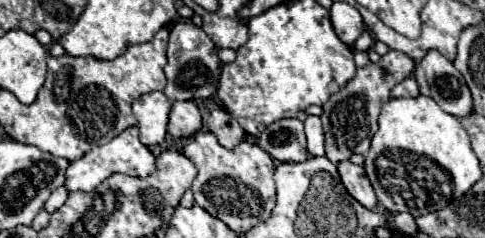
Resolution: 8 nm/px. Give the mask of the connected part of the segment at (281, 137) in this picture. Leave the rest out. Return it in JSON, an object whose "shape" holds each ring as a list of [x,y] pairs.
{"shape":[[[299,119],[275,121],[261,133],[257,145],[261,145],[277,161],[297,163],[309,157],[305,147],[303,123]]]}

